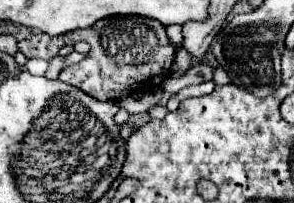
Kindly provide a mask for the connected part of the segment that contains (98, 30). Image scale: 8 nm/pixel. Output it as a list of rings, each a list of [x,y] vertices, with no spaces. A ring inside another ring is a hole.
[[[110,16],[98,20],[94,26],[84,30],[74,30],[56,38],[48,34],[32,34],[30,38],[18,42],[18,50],[26,58],[54,58],[62,46],[86,40],[92,46],[92,56],[72,64],[60,72],[60,80],[80,88],[82,92],[94,96],[96,100],[122,100],[134,92],[144,94],[162,86],[170,74],[170,66],[176,58],[178,46],[168,40],[162,22],[144,16]]]

